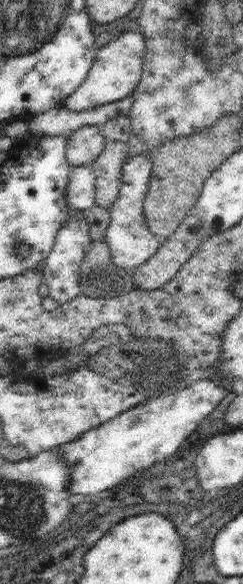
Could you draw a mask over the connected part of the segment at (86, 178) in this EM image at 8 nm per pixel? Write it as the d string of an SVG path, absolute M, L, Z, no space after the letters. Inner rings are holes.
M91 165L73 168L66 191L70 209L89 209L96 205L96 177Z

